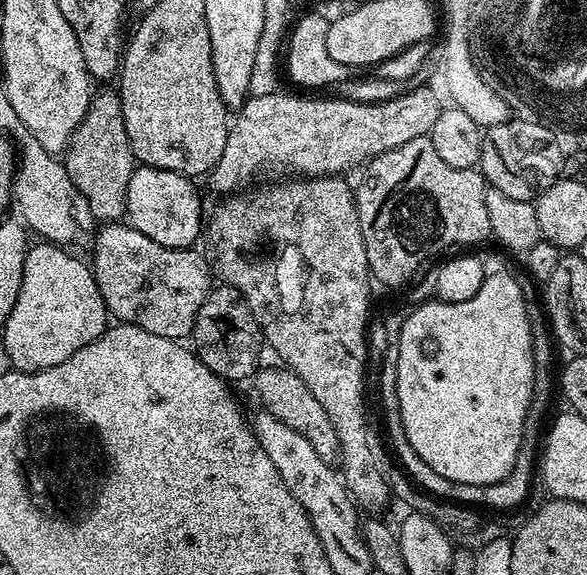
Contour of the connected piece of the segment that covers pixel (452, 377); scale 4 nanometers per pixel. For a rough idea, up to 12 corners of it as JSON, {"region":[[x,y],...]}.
{"region":[[523,287],[420,302],[397,340],[409,445],[493,485],[528,426]]}

